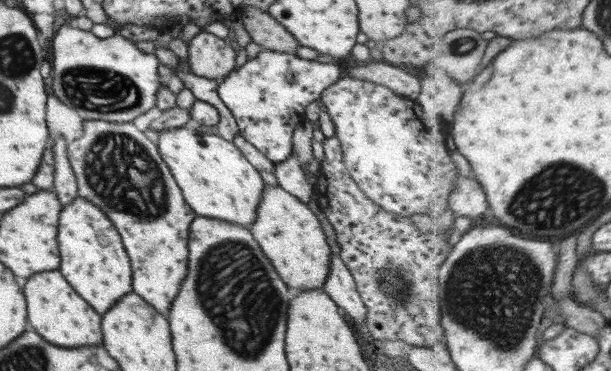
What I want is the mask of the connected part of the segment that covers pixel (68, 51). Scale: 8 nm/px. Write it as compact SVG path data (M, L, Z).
M60 25L51 38L52 44L52 92L56 98L74 108L83 120L103 120L104 122L130 123L133 118L144 114L154 107L156 92L163 82L157 72L159 61L154 54L142 53L134 46L134 42L120 36L117 31L114 35L100 39L90 31L78 27Z

